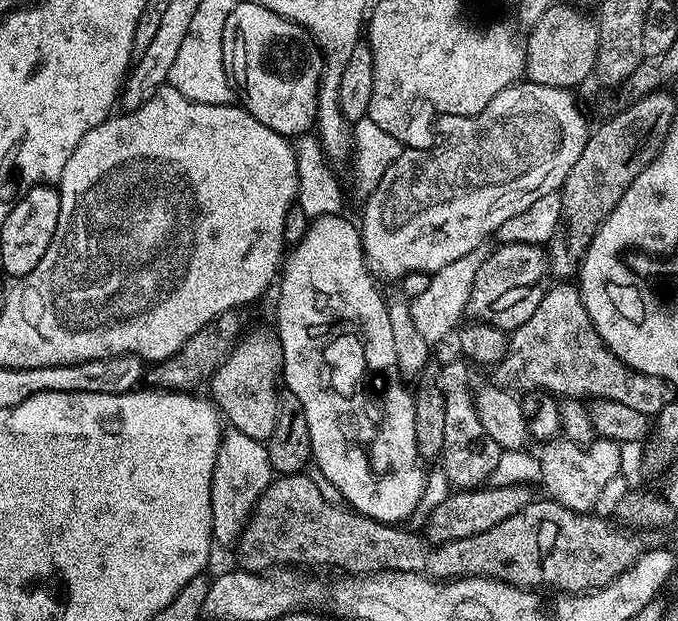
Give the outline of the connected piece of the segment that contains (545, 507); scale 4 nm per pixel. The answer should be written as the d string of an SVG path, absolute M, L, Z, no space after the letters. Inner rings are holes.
M551 498L533 499L518 514L510 514L506 522L498 522L498 526L490 526L482 534L474 534L470 538L458 538L454 542L437 544L437 572L463 572L465 576L491 576L493 580L505 580L508 584L520 586L540 586L552 580L552 571L564 576L568 584L573 584L577 593L583 594L597 588L605 588L621 576L640 555L641 545L636 545L632 536L624 532L615 532L605 517L595 514L575 512Z

